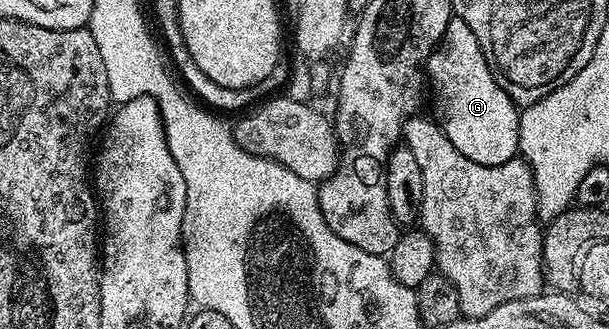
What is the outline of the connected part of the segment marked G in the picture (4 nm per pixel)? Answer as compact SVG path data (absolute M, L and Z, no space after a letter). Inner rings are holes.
M451 16L448 20L448 28L444 28L444 36L431 52L424 67L424 74L428 79L429 89L431 86L435 96L438 97L438 110L442 113L441 128L448 136L448 140L452 140L456 152L468 156L468 160L476 160L476 164L489 166L504 164L511 156L518 154L519 107L493 78L480 44L464 20L455 16Z

